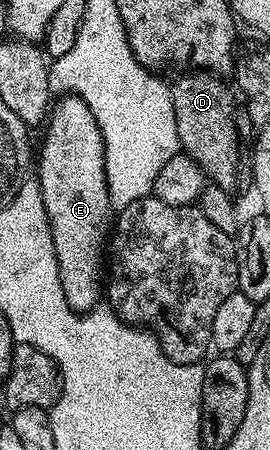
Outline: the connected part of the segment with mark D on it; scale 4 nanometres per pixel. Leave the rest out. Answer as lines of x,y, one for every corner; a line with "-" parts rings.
191,71
180,74
178,78
176,83
170,84
170,88
182,154
193,157
193,161
201,165
210,182
216,183
221,189
234,192
240,186
241,136
235,127
237,104
235,105
235,99
231,96
232,88
227,88
220,76
212,75
209,71

